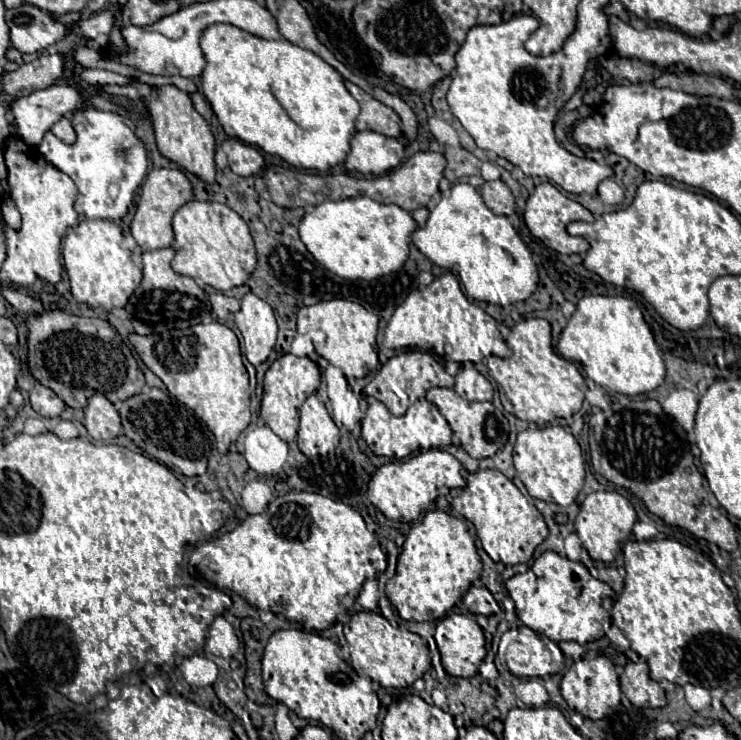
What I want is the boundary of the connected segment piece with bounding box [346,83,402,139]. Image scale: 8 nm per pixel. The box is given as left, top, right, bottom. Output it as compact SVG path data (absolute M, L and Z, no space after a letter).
M346 83L346 89L352 93L352 97L356 97L356 101L360 101L362 111L356 119L358 131L376 131L380 135L394 137L394 139L400 137L402 121L400 121L400 117L396 115L394 109L386 107L376 97L372 97L370 93L362 91L360 87L356 87L352 83Z

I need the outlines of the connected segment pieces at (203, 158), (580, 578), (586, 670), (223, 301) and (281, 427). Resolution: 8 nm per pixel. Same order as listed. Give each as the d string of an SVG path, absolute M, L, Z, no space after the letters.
M174 85L154 87L148 109L150 109L150 115L152 115L152 125L154 125L158 151L166 159L170 159L178 167L182 167L184 171L188 171L188 173L196 175L198 179L202 179L204 183L212 185L214 179L216 179L216 165L214 165L214 147L216 147L216 143L214 143L214 137L210 133L208 123L192 107L190 95L180 91Z
M554 551L542 553L526 573L508 579L506 589L520 621L536 629L536 633L552 637L556 643L576 641L586 645L604 637L610 628L610 609L616 601L616 593L606 583L594 579L582 563L572 563Z
M598 655L594 659L580 659L576 661L562 677L560 683L560 691L564 701L576 709L578 713L582 713L588 719L604 719L606 715L610 715L622 699L620 693L620 681L618 681L618 673L612 665L612 661L604 655Z
M212 293L210 295L210 303L212 303L212 313L220 321L230 321L232 315L240 309L240 303L234 297L226 297L222 293Z
M292 353L280 355L270 369L266 371L262 382L263 395L260 406L260 415L266 425L284 441L294 441L300 421L300 407L310 393L316 393L320 387L320 369L308 357L296 357Z

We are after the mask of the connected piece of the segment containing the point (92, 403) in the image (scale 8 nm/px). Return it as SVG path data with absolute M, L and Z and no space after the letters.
M100 393L88 399L88 407L84 409L84 427L96 441L112 441L114 437L122 435L118 411Z

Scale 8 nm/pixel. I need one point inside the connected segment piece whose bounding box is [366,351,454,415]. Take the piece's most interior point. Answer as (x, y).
(405, 378)

